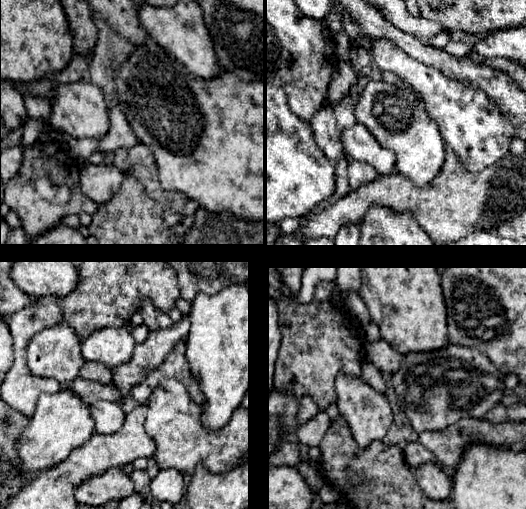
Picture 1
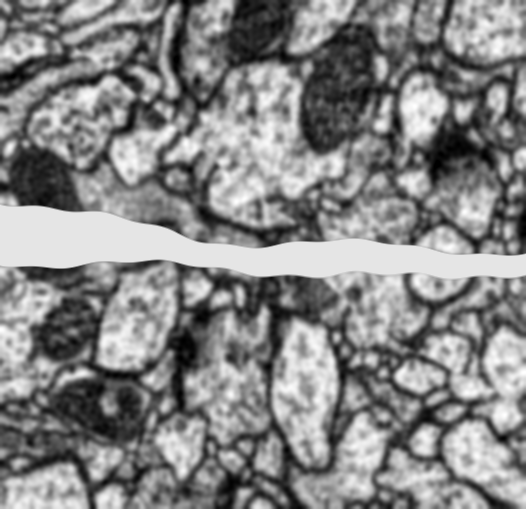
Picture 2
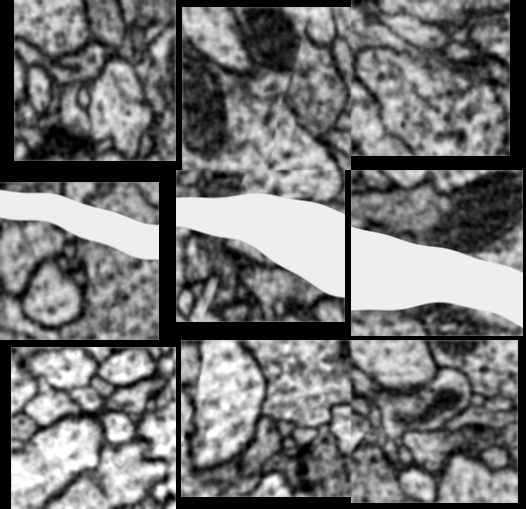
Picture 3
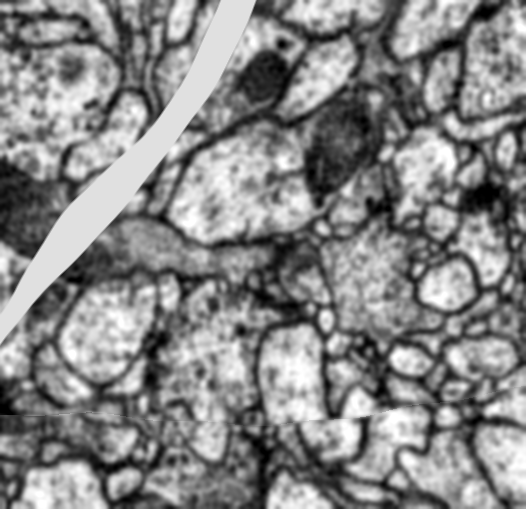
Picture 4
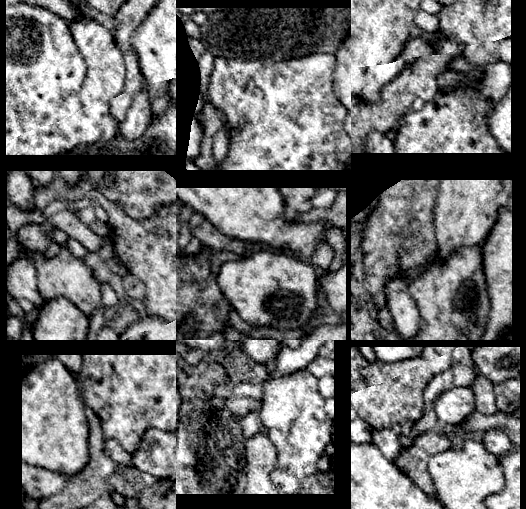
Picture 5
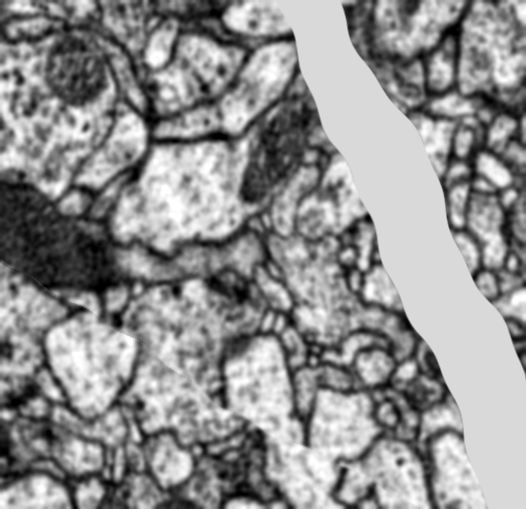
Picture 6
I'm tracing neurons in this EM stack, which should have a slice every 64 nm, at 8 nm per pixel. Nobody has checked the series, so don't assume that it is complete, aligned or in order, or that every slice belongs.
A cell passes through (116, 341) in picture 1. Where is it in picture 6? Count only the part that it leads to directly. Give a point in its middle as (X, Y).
(374, 367)

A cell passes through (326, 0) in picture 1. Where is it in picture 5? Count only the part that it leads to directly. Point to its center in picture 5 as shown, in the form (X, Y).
(406, 312)

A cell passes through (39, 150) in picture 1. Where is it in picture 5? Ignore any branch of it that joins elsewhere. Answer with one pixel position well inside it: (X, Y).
(65, 276)

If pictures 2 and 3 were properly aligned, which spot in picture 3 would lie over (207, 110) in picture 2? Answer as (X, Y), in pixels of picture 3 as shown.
(310, 140)

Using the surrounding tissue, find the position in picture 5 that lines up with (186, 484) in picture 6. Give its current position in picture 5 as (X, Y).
(177, 296)

